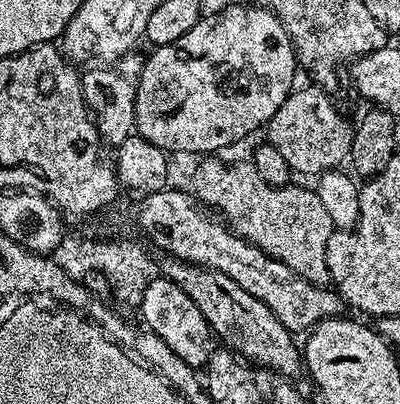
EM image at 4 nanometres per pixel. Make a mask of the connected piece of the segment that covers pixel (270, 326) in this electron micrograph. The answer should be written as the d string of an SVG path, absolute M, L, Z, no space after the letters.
M164 258L161 271L166 278L172 279L189 297L193 297L193 305L201 309L201 317L211 327L212 336L219 339L231 351L236 351L240 360L256 367L266 367L284 377L303 375L305 360L300 348L295 348L292 332L286 331L277 321L277 317L257 297L245 293L237 285L237 281L229 281L221 273L211 271L208 267L196 267L190 263L183 263L180 259Z

